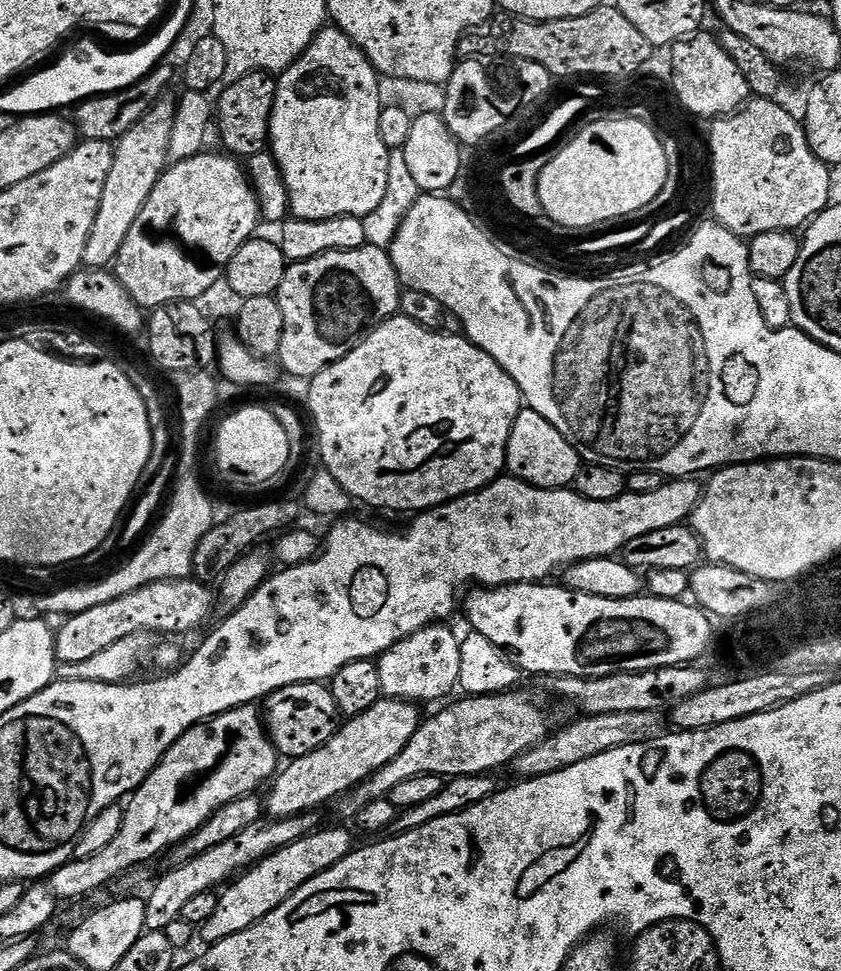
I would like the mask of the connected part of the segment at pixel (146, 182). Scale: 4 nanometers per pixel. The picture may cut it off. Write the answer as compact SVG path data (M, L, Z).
M168 99L158 101L125 136L115 141L114 166L110 166L106 190L102 190L102 202L84 251L84 264L89 268L107 269L115 261L126 234L130 234L130 226L134 226L134 218L142 214L142 206L150 198L150 190L154 190L158 178L169 167L168 147L178 104L175 99Z

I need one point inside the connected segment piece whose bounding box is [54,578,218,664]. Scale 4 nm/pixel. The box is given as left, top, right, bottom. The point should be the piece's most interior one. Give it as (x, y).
(182, 605)

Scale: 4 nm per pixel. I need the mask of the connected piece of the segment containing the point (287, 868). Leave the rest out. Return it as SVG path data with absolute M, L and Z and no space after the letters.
M326 828L279 848L277 852L229 883L219 893L220 901L214 914L210 914L210 918L206 918L206 922L199 925L199 939L204 939L205 945L211 946L254 926L262 918L266 918L266 914L286 902L286 898L293 896L303 884L345 860L354 848L351 834L344 828Z

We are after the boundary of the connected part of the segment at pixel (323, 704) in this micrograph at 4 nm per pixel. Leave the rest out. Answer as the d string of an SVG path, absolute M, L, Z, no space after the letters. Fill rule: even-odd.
M324 682L291 684L266 697L262 704L264 726L281 757L295 758L318 750L330 738L334 738L342 727L338 702L334 702L331 687Z

